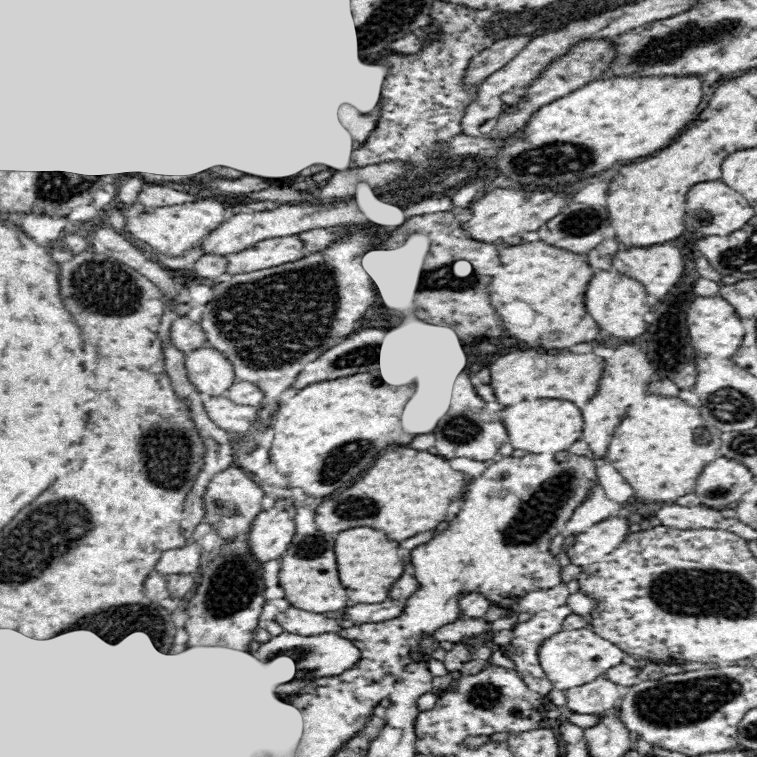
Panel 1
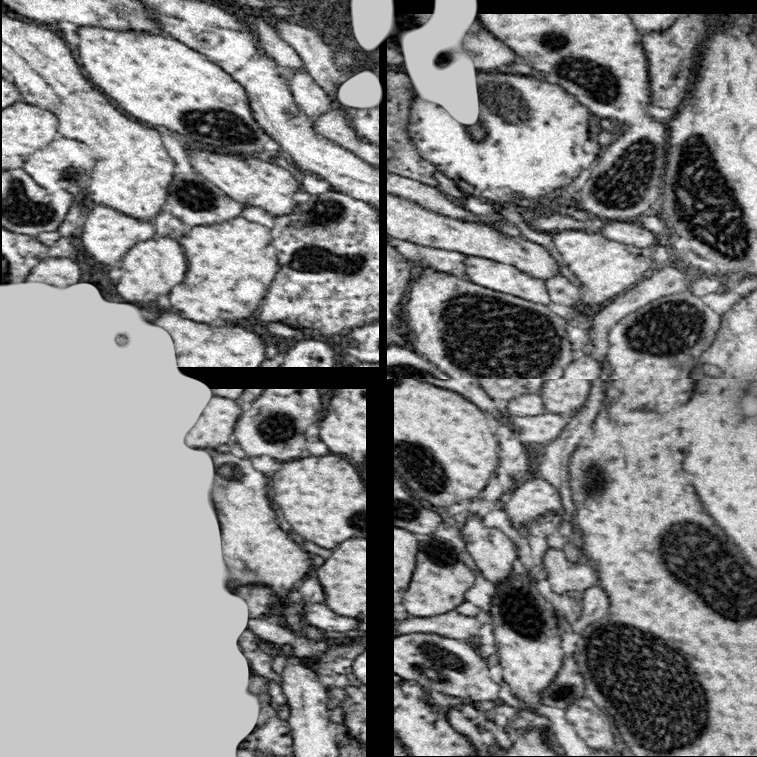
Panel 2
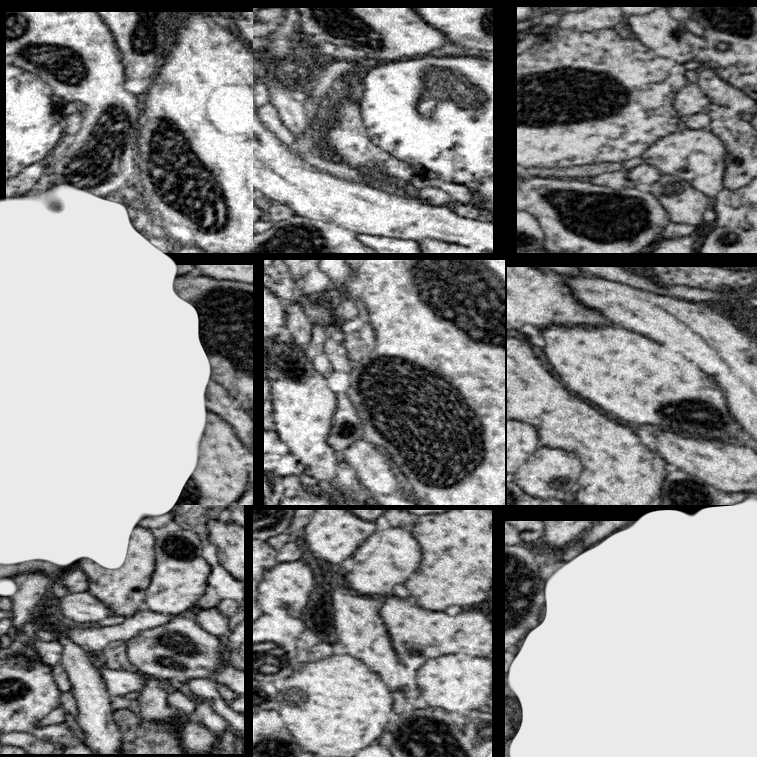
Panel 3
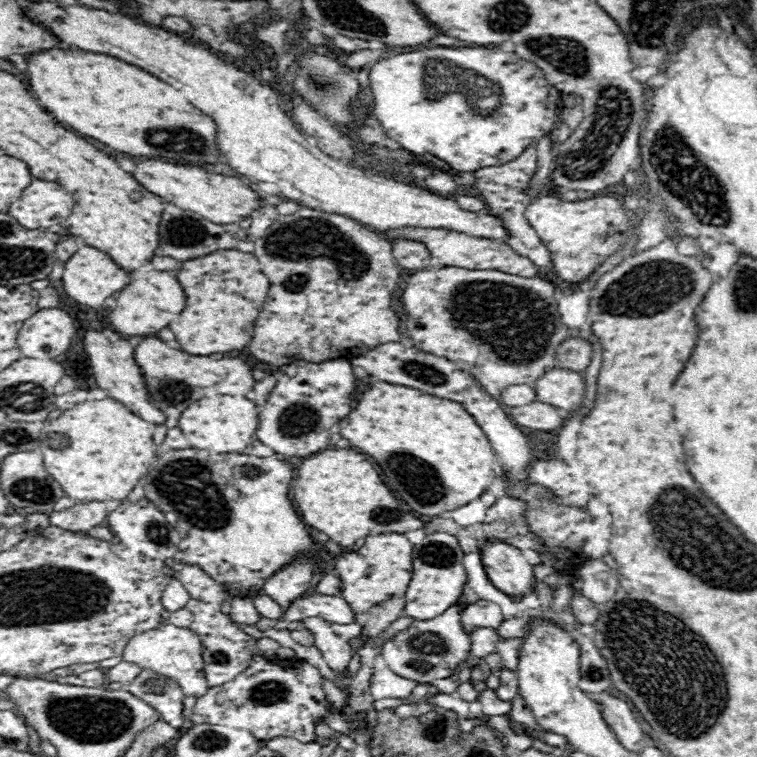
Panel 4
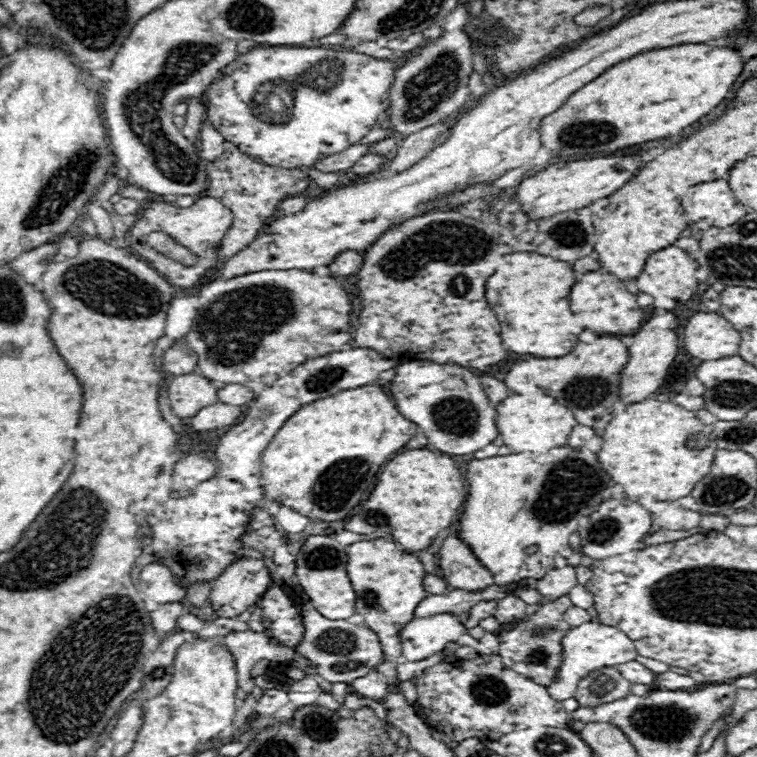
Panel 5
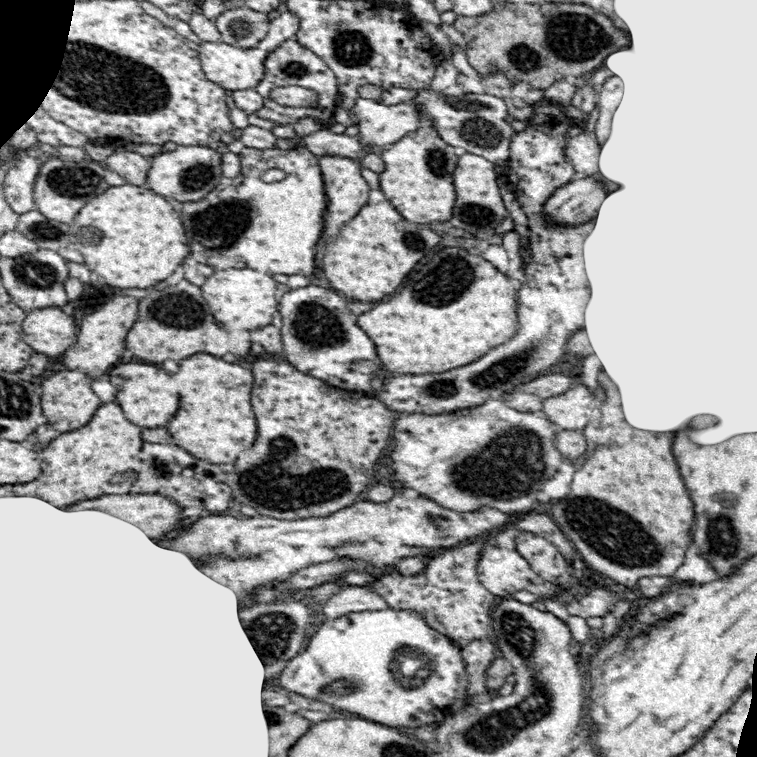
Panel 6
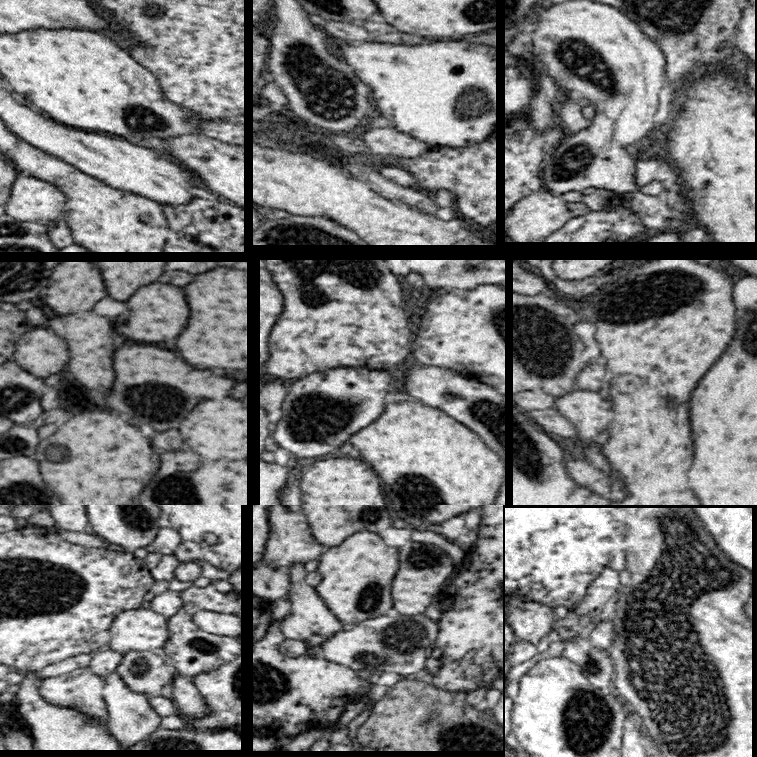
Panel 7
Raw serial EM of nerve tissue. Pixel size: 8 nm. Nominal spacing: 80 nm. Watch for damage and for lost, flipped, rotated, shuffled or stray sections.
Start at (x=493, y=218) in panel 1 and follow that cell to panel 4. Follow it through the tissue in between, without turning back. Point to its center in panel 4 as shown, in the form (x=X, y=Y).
(x=225, y=200)

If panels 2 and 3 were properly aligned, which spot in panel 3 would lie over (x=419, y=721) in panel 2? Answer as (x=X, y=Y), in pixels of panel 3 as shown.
(x=176, y=715)

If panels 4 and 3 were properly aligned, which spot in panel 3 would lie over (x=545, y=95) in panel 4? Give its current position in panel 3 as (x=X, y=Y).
(x=46, y=107)

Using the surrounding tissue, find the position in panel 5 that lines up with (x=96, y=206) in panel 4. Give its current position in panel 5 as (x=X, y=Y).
(x=660, y=206)

